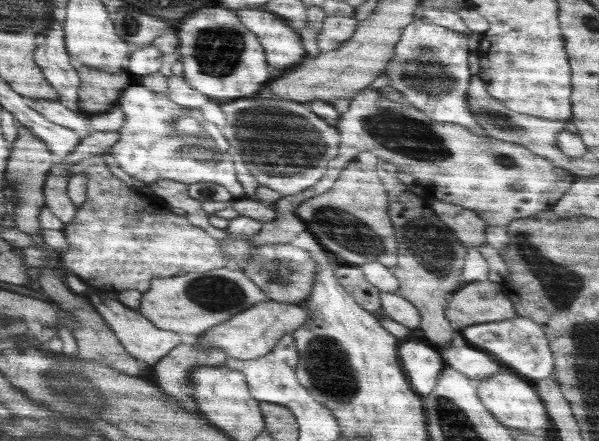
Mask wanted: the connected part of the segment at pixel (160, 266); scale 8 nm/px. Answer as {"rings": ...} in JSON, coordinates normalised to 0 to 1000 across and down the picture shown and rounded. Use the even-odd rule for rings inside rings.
{"rings":[[[159,351],[127,372],[119,372],[114,388],[114,406],[120,399],[140,395],[144,399],[145,442],[142,456],[129,472],[124,499],[105,517],[110,544],[117,562],[102,585],[102,599],[115,610],[115,619],[129,624],[144,644],[160,653],[184,653],[184,658],[247,658],[250,635],[257,630],[280,630],[290,621],[342,619],[359,608],[377,605],[381,583],[367,569],[366,546],[347,526],[341,526],[331,512],[321,512],[311,503],[312,494],[287,485],[284,467],[274,463],[272,451],[260,442],[237,442],[204,408],[190,401],[180,385],[170,354]]]}

